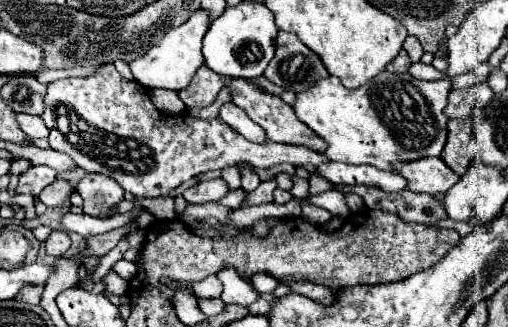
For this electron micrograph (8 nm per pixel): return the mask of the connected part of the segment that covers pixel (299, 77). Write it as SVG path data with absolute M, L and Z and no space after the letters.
M279 31L275 39L275 57L265 69L265 77L283 89L301 93L317 79L329 77L321 59L305 47L295 33Z

